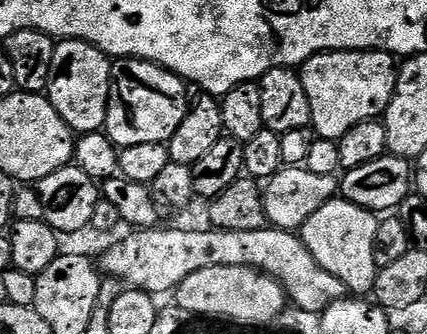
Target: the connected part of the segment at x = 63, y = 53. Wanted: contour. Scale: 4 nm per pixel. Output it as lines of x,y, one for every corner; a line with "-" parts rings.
62,39
55,44
48,96
52,107
56,107
60,119
64,119
64,123
69,129
74,130
75,134
97,133
105,126
106,108
110,102
111,64
111,58
99,51
94,45
89,45
87,41

